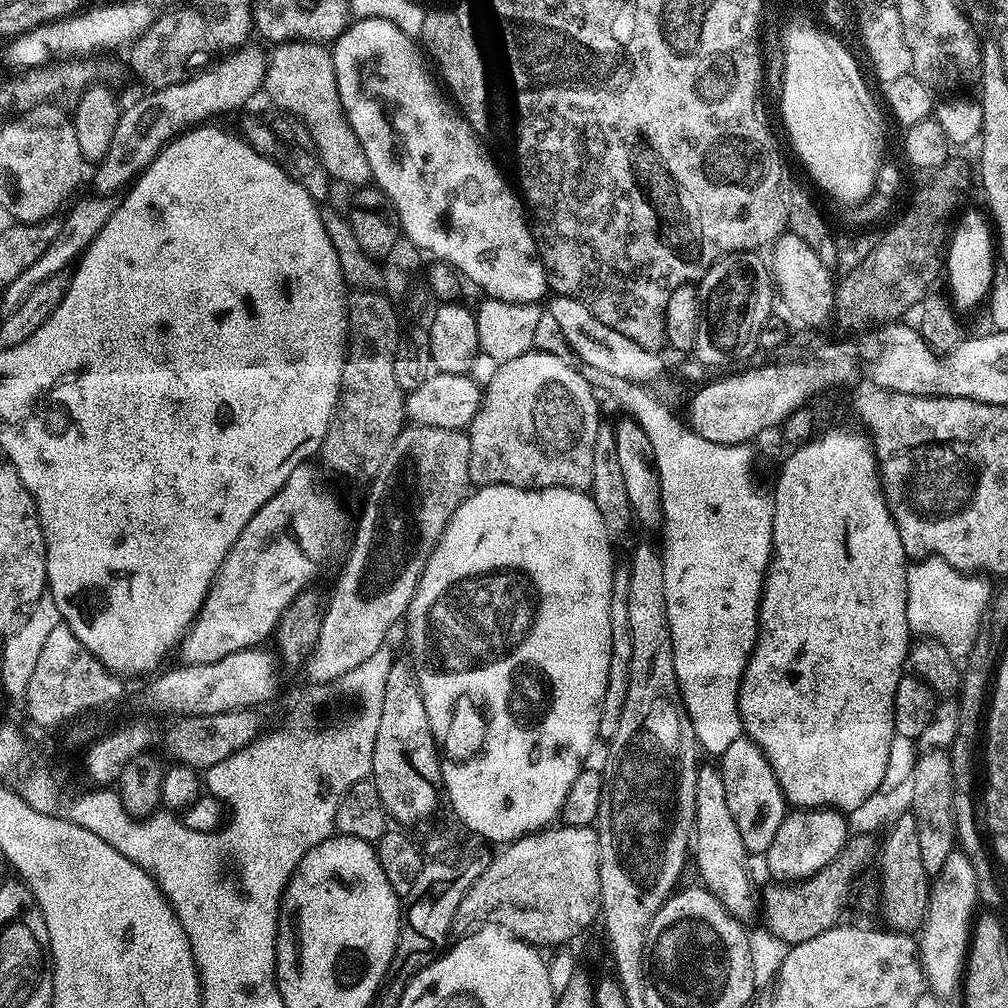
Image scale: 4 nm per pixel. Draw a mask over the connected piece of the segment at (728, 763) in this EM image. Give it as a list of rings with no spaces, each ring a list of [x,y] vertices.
[[[742,734],[726,750],[719,753],[718,767],[722,774],[722,782],[726,786],[726,803],[730,806],[730,814],[734,814],[734,823],[742,834],[742,842],[749,854],[767,853],[770,842],[774,842],[774,834],[778,834],[778,826],[782,826],[786,815],[786,801],[784,791],[780,789],[776,772],[772,768],[764,751],[753,740]]]

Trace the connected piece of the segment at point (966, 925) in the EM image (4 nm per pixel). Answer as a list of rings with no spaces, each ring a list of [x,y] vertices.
[[[954,850],[950,858],[946,858],[946,866],[942,866],[930,889],[926,919],[918,936],[919,961],[927,987],[943,998],[947,993],[953,992],[955,987],[961,987],[962,973],[965,971],[969,952],[970,929],[977,911],[978,881],[970,858],[966,858],[964,852]]]

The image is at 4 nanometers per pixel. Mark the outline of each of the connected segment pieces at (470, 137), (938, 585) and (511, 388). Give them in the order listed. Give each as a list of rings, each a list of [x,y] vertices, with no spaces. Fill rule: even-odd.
[[[360,18],[349,23],[330,48],[336,87],[343,90],[340,103],[344,119],[353,127],[352,134],[360,144],[375,185],[388,197],[405,239],[412,240],[423,253],[432,254],[433,259],[446,263],[463,279],[465,276],[470,283],[477,284],[485,297],[511,304],[543,301],[544,292],[549,291],[548,276],[537,253],[536,239],[521,197],[513,187],[506,188],[501,172],[486,152],[487,147],[438,87],[429,65],[416,64],[416,68],[408,68],[408,64],[400,64],[400,68],[396,68],[396,64],[392,64],[392,60],[400,60],[400,56],[392,56],[392,52],[400,52],[401,32],[389,20]],[[380,36],[388,36],[388,44],[380,44],[380,52],[384,52],[380,60],[388,60],[388,64],[356,68],[356,64],[352,64],[352,60],[360,60],[360,56],[356,56],[360,48],[356,48],[356,44],[376,44]]]
[[[937,556],[920,558],[908,569],[908,626],[917,637],[928,642],[940,644],[953,658],[964,658],[974,646],[975,636],[979,632],[984,611],[994,599],[992,588],[985,577],[980,574],[960,572],[950,562]]]
[[[539,350],[527,352],[513,360],[503,361],[497,368],[500,369],[489,378],[488,386],[486,384],[486,387],[483,389],[483,404],[480,407],[479,413],[466,429],[468,441],[470,442],[470,478],[473,485],[476,488],[505,484],[515,488],[535,488],[537,490],[542,488],[588,490],[592,482],[591,471],[594,467],[595,440],[602,429],[602,423],[600,423],[600,408],[596,405],[597,393],[592,385],[586,382],[586,378],[582,378],[580,368],[576,366],[571,368],[562,357],[555,356],[552,352],[539,352]]]

